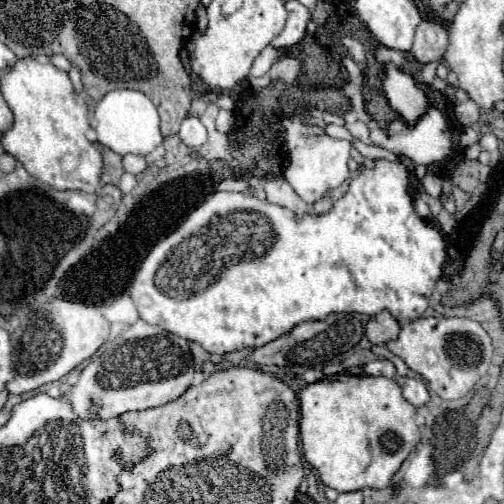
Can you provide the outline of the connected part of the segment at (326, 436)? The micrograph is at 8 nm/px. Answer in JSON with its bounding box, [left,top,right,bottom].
[299,373,419,493]

